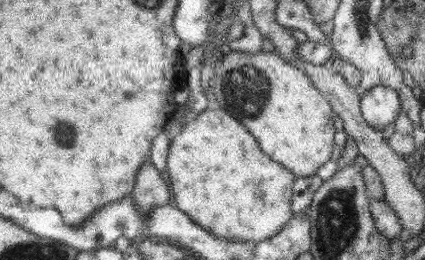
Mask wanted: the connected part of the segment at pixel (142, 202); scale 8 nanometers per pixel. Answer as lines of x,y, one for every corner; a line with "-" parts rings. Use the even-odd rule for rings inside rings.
150,161
145,162
137,172
130,197
133,198
142,218
146,218
155,206
169,204
171,193
160,174

